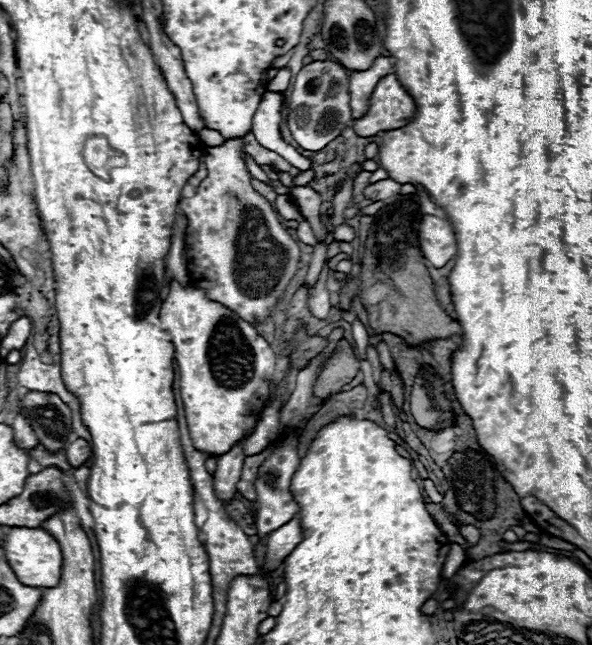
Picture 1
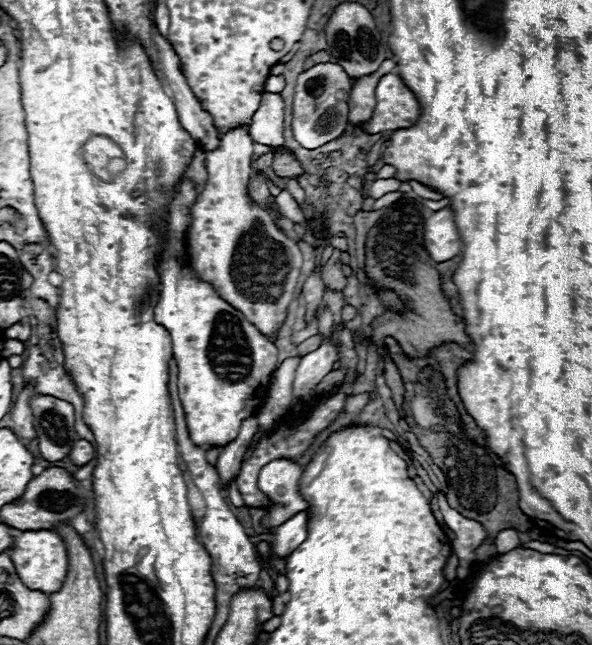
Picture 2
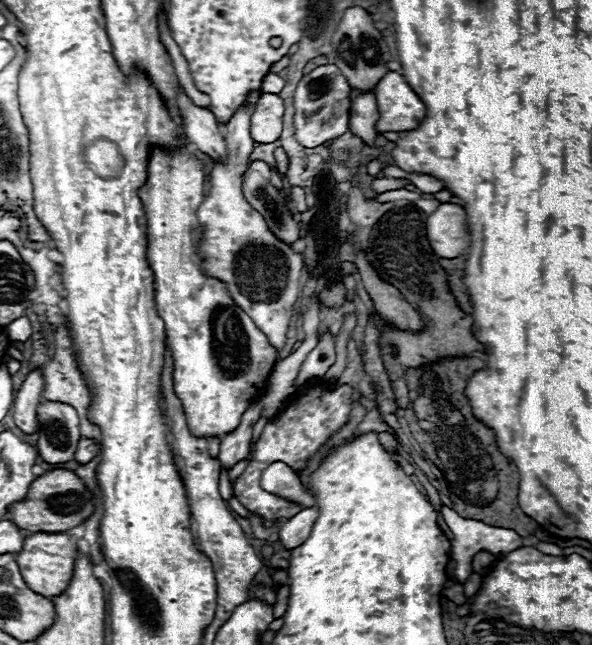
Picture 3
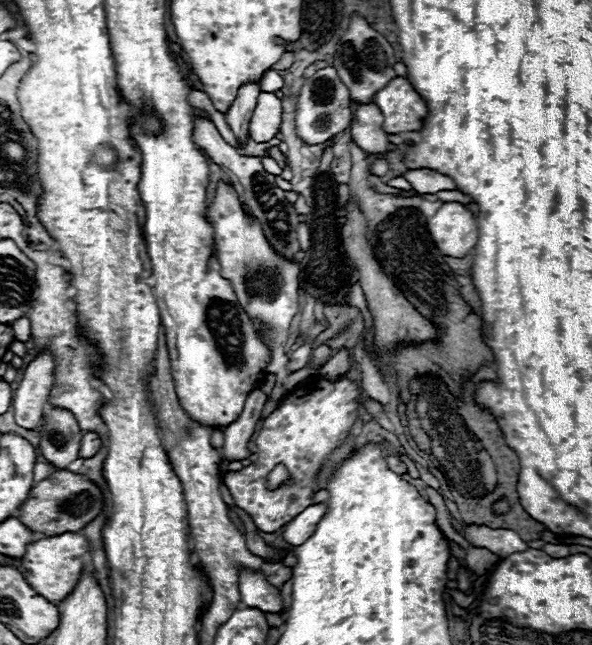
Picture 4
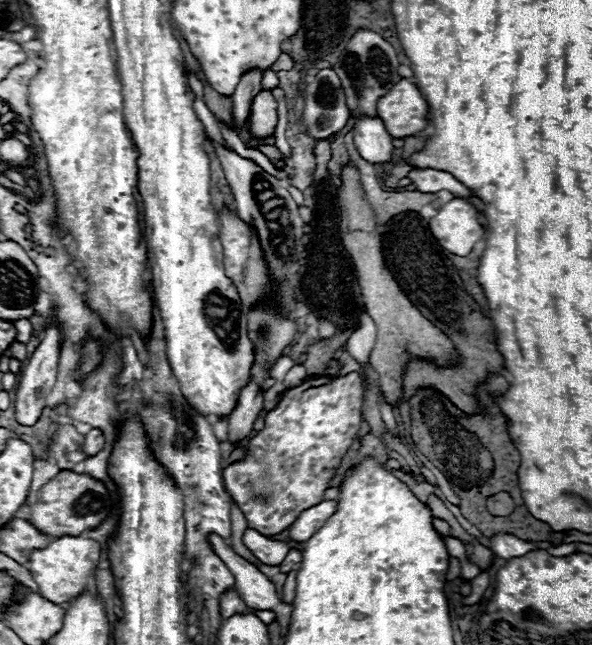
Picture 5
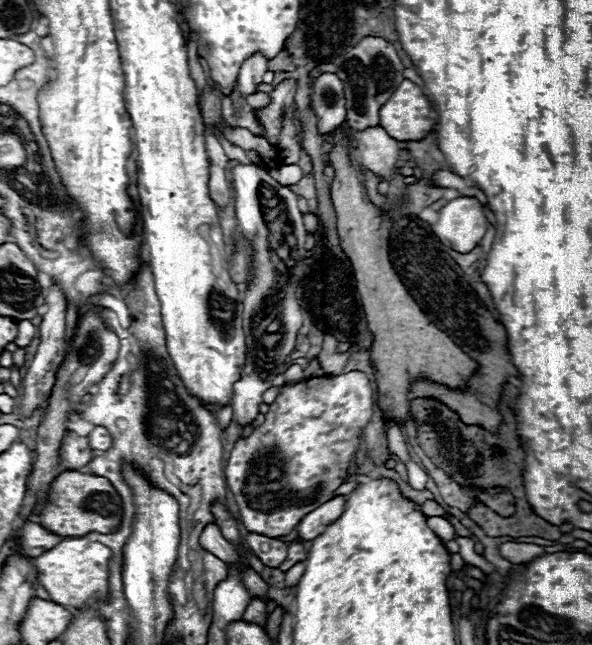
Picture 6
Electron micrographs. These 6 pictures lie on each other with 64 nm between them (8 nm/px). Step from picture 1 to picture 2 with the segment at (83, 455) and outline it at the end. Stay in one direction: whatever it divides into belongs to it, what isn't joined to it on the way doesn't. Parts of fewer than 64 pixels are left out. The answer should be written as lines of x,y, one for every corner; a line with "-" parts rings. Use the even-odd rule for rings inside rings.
82,438
74,442
74,446
72,446
70,454
68,454
68,458
72,460
72,464
76,464
76,466
84,466
94,456
96,456
96,448
88,440
82,440

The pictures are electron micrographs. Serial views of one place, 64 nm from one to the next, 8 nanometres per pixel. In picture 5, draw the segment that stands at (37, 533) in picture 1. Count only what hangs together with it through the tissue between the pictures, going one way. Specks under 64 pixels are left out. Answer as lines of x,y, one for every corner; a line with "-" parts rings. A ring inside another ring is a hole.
60,536
58,540
50,542
46,548
34,548
28,558
28,570
34,576
34,582
40,588
40,594
54,602
70,602
94,580
96,564
100,558
100,544
94,540
86,540
82,536

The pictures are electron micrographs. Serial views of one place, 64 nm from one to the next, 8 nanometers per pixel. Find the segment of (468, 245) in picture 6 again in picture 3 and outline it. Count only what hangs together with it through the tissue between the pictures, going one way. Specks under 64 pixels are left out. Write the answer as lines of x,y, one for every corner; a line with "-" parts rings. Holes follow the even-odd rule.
440,204
438,210
426,220
426,236
438,258
460,256
470,244
470,236
466,232
466,214
458,204

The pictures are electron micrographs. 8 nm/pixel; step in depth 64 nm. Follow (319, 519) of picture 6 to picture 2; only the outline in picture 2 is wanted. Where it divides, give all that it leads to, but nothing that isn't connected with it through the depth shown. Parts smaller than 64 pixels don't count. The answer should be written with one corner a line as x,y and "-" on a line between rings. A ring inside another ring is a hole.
300,512
276,528
272,540
272,554
278,558
286,558
304,540
306,540
306,512

